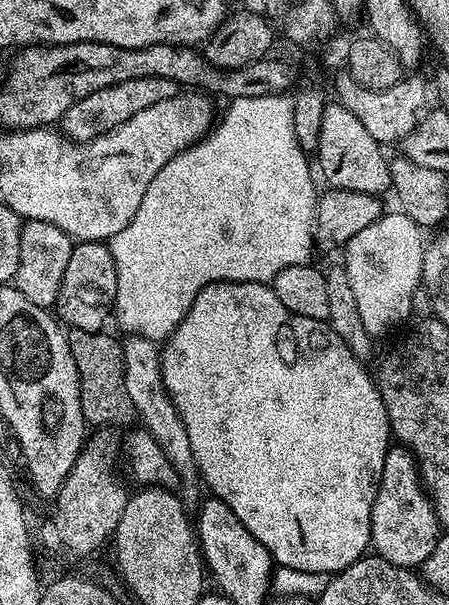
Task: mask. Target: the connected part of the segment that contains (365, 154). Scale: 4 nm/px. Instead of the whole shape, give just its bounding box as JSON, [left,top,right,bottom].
[315,103,390,194]

